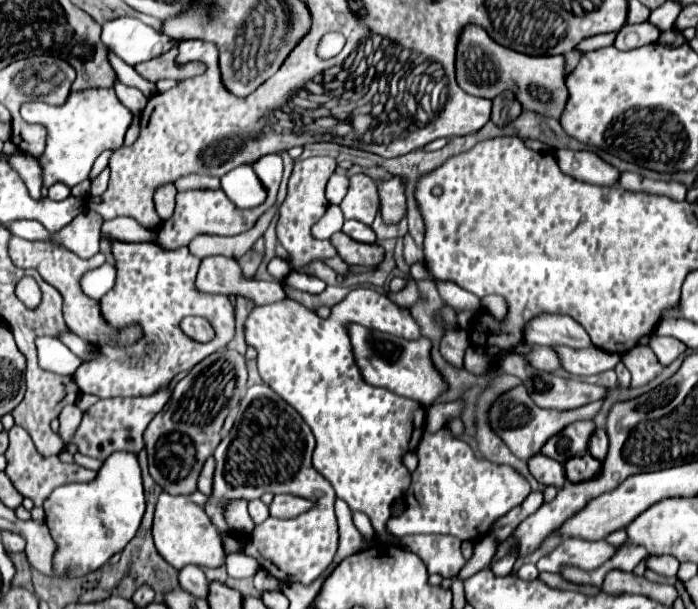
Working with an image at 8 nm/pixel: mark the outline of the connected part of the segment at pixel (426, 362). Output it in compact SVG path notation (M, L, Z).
M351 325L349 335L351 335L353 351L355 351L355 361L363 373L363 379L369 385L387 387L389 391L395 391L395 395L415 399L423 407L429 407L447 389L445 377L441 375L441 371L435 367L431 359L433 343L429 337L407 341L401 337L365 329L361 325Z

